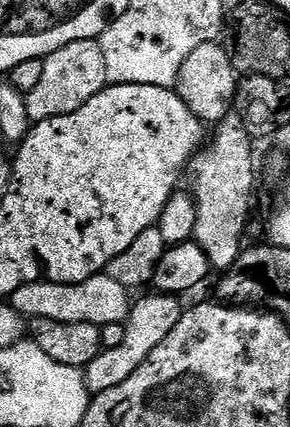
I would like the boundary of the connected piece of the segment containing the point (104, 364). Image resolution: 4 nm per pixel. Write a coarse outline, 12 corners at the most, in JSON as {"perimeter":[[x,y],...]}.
{"perimeter":[[178,296],[132,304],[125,339],[83,370],[88,393],[125,383],[183,318]]}

